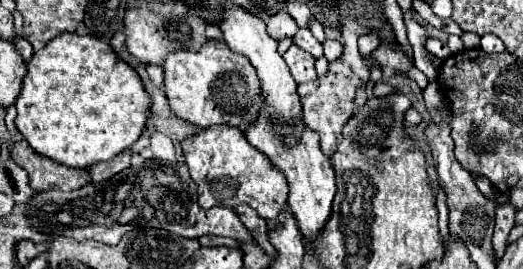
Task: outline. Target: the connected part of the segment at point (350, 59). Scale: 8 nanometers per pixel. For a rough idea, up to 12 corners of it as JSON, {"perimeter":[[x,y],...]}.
{"perimeter":[[347,17],[341,58],[300,83],[304,123],[326,155],[342,141],[354,91],[370,71],[358,49],[368,30]]}

